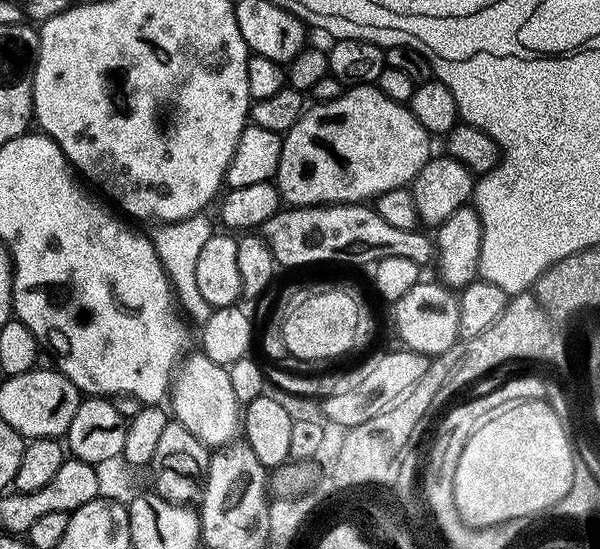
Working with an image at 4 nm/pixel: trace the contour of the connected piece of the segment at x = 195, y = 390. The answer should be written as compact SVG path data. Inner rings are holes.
M193 351L180 361L170 385L171 400L170 412L175 423L190 430L205 449L215 450L237 439L242 428L241 401L236 399L234 386L230 386L227 367L210 362L204 352Z

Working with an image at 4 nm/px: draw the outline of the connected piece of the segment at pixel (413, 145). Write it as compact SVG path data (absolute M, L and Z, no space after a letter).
M375 84L348 86L332 101L313 103L283 135L274 182L281 201L289 207L363 203L395 188L411 185L424 163L430 159L428 140L429 132L418 122L418 118L414 118L412 111L386 98L386 94L382 94Z

